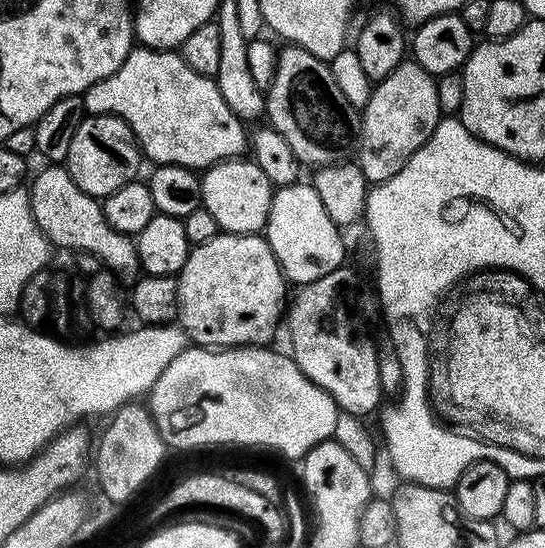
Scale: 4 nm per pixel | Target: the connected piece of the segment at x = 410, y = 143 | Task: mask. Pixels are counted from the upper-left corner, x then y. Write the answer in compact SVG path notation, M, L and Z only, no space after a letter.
M405 58L386 78L375 81L370 102L362 110L358 137L358 163L369 185L394 178L440 123L436 82L437 77L411 58Z

